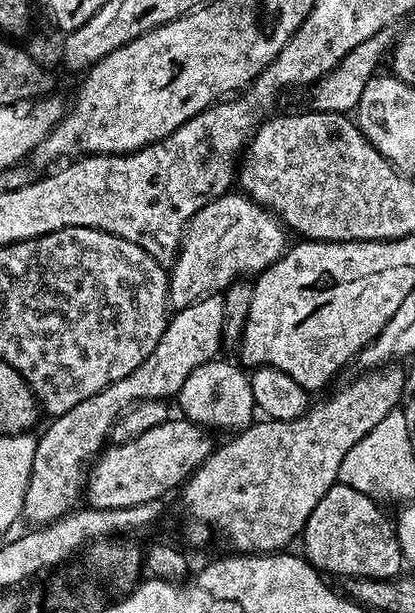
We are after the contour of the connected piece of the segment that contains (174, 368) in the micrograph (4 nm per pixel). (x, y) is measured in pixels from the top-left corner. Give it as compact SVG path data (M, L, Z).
M209 294L206 298L197 300L192 306L175 310L167 319L167 327L163 330L161 340L157 340L157 348L149 352L149 356L129 376L101 388L89 400L81 400L81 404L69 408L69 412L56 414L50 419L47 431L38 435L35 451L33 452L33 468L29 476L29 484L23 501L24 519L28 518L32 527L43 527L51 522L64 518L65 515L80 505L85 494L85 483L89 473L88 466L94 463L108 441L111 429L124 413L131 409L136 402L149 402L152 400L171 400L179 393L179 389L188 380L189 374L195 368L214 359L219 353L219 346L224 345L223 325L225 324L225 304L219 294Z

